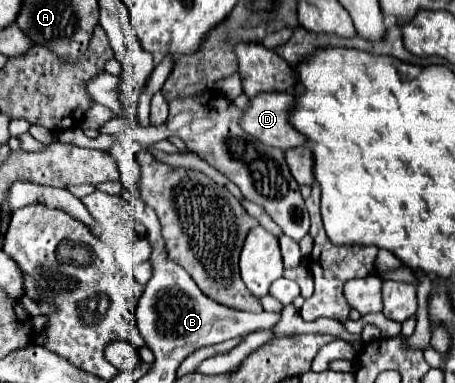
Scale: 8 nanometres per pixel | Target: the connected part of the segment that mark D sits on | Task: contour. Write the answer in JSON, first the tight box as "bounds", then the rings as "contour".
{"bounds":[240,92,306,150],"contour":[[[260,92],[250,100],[240,120],[242,130],[262,144],[280,150],[304,144],[306,138],[288,124],[288,106],[292,106],[292,102],[294,96],[288,92]]]}

